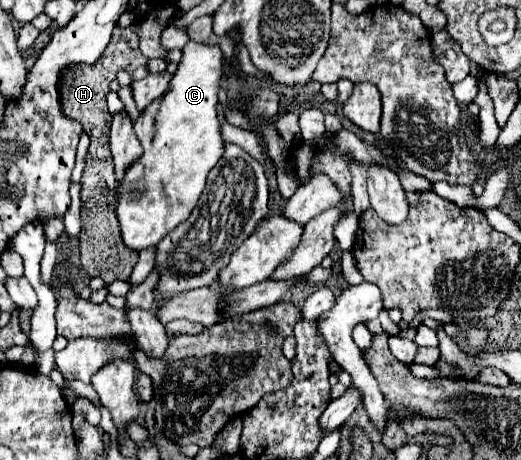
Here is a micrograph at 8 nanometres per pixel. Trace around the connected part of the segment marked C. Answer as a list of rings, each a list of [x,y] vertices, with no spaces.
[[[187,42],[169,90],[151,102],[135,120],[135,134],[143,146],[143,154],[125,170],[125,176],[113,188],[115,214],[127,248],[137,252],[153,248],[177,228],[197,204],[207,174],[223,156],[223,140],[215,110],[221,76],[223,54],[219,46]]]

